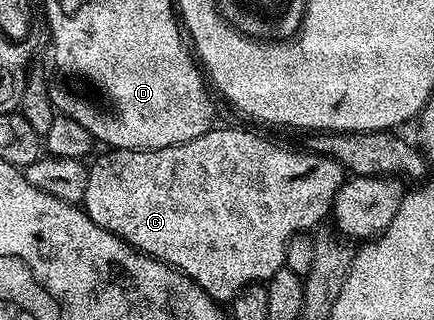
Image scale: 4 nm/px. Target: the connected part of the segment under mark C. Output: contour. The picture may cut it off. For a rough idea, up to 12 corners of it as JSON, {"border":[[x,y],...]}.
{"border":[[251,130],[108,149],[81,205],[214,302],[284,269],[345,171]]}

